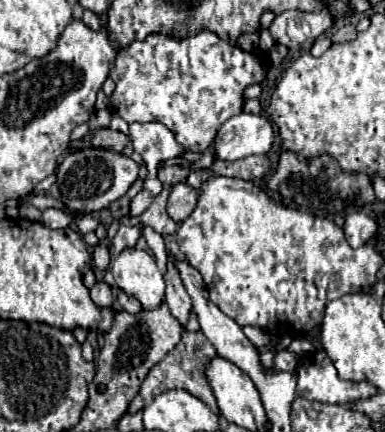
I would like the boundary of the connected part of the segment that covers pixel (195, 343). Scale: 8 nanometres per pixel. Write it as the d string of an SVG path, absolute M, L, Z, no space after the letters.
M183 332L181 334L181 342L159 362L155 364L145 382L141 384L141 390L139 394L135 396L135 400L131 402L129 406L129 412L135 412L135 408L145 408L155 396L159 396L161 392L165 390L171 390L171 388L185 388L187 392L191 392L193 396L199 396L199 400L203 400L217 416L219 416L219 408L217 408L217 402L215 402L215 396L213 396L213 390L209 386L209 380L207 380L207 366L209 362L217 356L213 344L203 336L203 332Z

